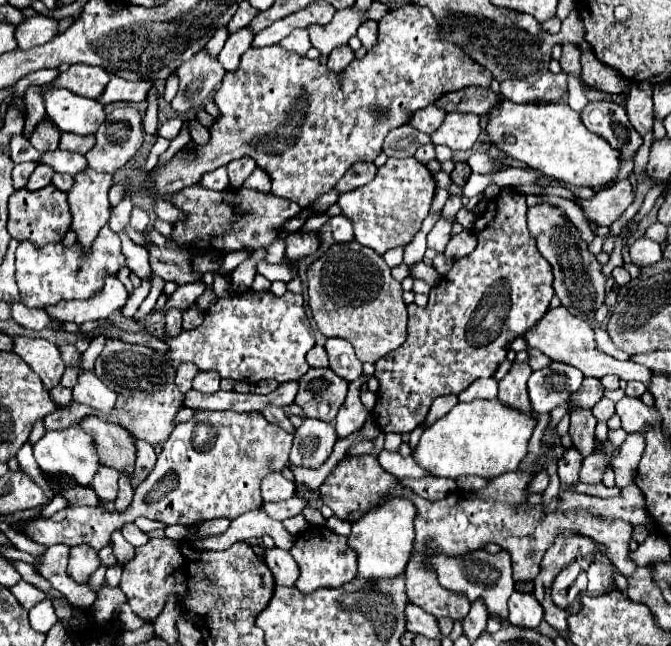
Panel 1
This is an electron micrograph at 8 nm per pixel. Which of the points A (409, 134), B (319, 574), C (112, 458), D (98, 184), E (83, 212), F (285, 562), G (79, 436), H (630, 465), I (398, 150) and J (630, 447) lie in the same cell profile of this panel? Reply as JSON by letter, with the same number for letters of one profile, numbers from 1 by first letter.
{"A":1,"B":2,"C":3,"D":4,"E":4,"F":5,"G":6,"H":7,"I":1,"J":7}

